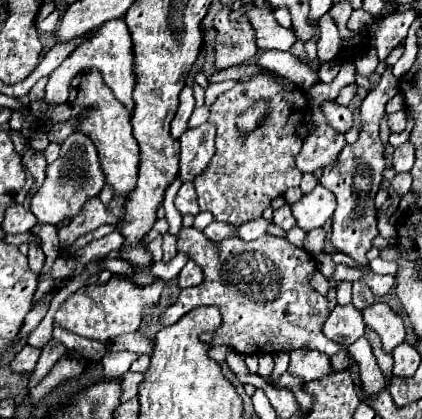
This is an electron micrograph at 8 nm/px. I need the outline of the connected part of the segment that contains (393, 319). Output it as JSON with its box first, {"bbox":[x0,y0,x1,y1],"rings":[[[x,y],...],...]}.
{"bbox":[362,300,406,354],"rings":[[[384,300],[366,306],[362,310],[362,316],[364,316],[364,324],[370,326],[380,336],[382,350],[386,354],[392,354],[394,346],[398,346],[406,336],[402,318],[398,314],[392,314],[392,308]]]}

